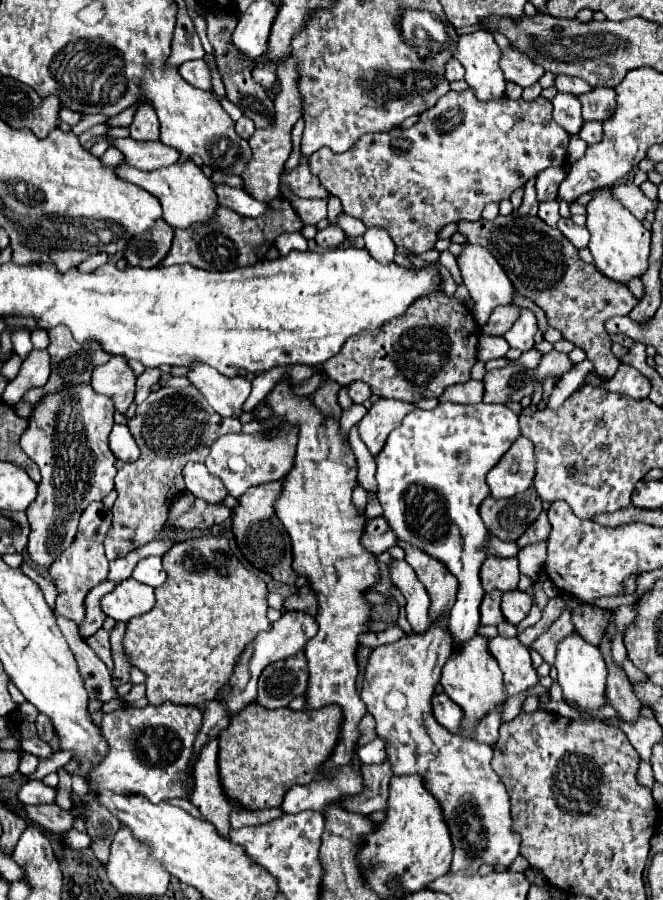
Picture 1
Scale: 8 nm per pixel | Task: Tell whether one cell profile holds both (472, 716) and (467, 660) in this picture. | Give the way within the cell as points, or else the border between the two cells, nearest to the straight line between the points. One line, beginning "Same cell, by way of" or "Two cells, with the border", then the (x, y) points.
Same cell, by way of (477, 704), (474, 662)

